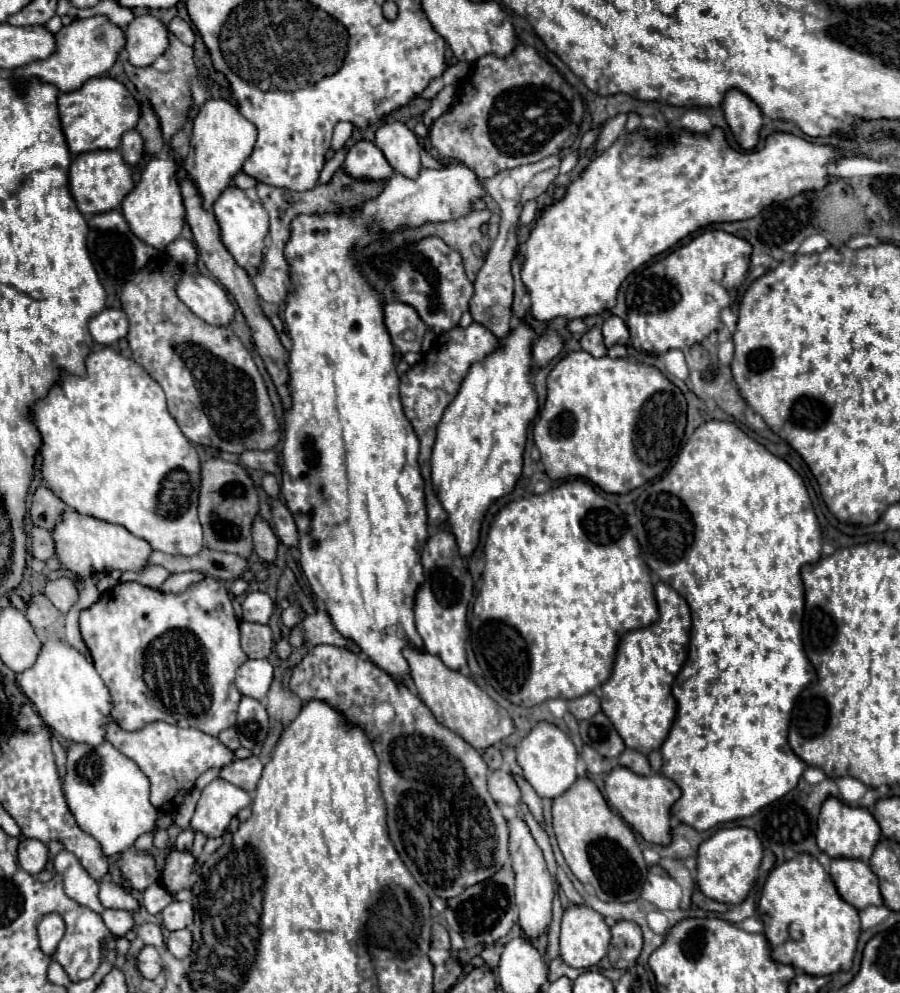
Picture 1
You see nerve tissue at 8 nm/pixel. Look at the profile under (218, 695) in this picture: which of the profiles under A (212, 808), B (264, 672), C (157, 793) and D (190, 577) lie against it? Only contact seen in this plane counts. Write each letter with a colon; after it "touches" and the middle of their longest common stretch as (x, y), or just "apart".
A: apart
B: touches (234, 678)
C: touches (166, 722)
D: touches (183, 590)

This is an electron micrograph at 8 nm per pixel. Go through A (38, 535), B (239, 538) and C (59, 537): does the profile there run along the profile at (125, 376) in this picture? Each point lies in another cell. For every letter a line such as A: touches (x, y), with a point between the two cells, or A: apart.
A: apart
B: touches (197, 504)
C: touches (114, 524)

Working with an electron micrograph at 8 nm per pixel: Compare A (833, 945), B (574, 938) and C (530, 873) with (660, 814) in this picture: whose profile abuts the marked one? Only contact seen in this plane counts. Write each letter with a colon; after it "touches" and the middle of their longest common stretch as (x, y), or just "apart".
A: apart
B: apart
C: apart

